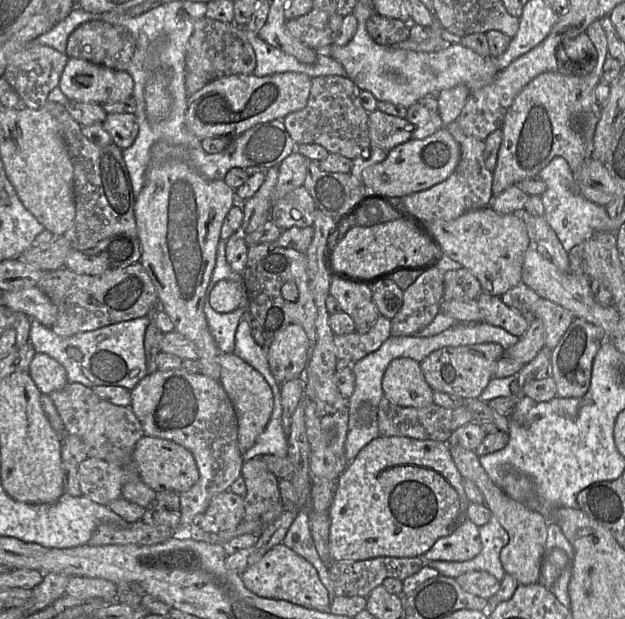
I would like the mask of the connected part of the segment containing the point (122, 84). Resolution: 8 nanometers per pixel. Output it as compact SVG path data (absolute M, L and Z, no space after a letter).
M69 58L58 88L70 101L103 105L130 98L133 95L134 80L127 71Z

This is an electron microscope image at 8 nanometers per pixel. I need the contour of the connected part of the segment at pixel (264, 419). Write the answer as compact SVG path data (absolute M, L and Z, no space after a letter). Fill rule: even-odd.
M221 353L219 383L231 400L238 424L238 446L244 453L266 428L273 410L273 392L263 376L234 353Z

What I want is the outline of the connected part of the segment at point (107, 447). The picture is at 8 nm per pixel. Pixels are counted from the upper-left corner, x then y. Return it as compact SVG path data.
M67 383L62 389L49 394L62 419L65 434L79 436L86 447L87 457L102 459L125 471L122 498L147 508L158 492L140 478L133 459L134 448L143 437L143 428L130 407L114 405L100 399L93 390L80 383Z

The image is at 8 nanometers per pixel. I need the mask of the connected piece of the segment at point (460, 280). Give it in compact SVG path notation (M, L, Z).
M467 268L444 273L444 300L476 300L482 287L476 276Z

